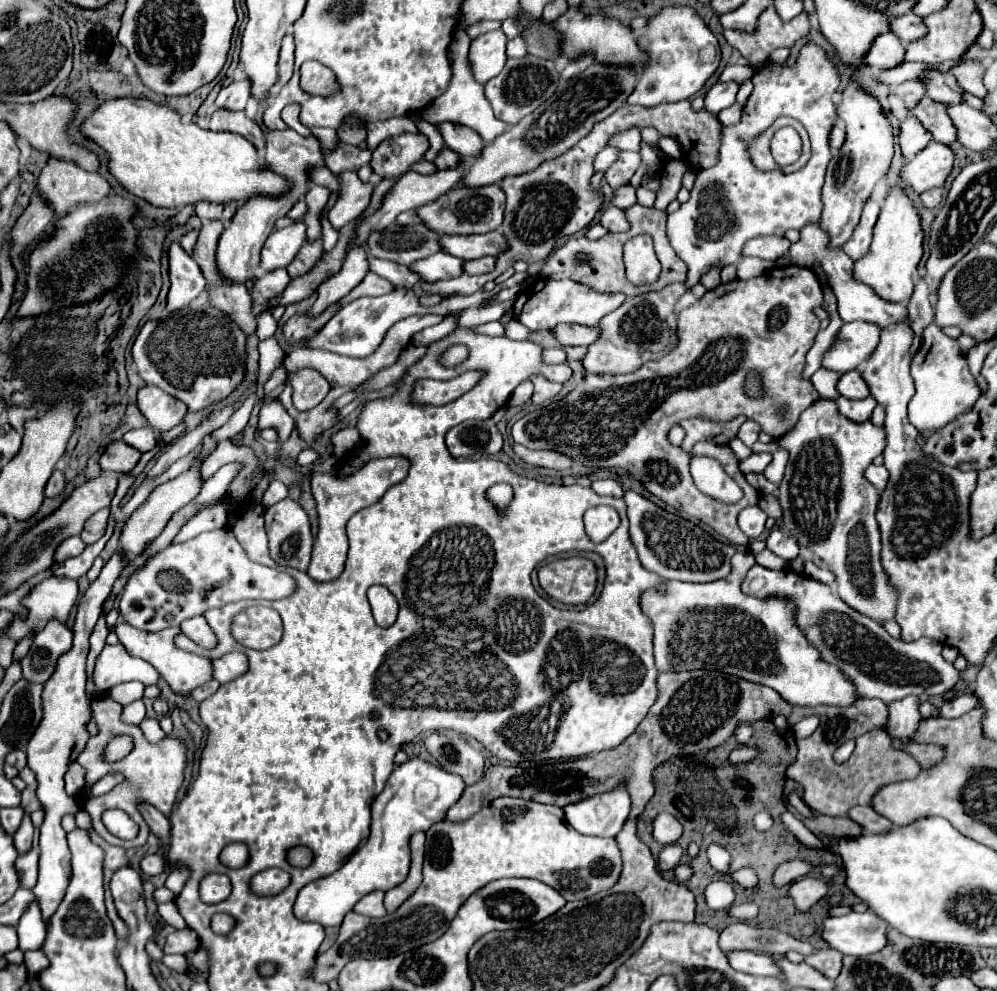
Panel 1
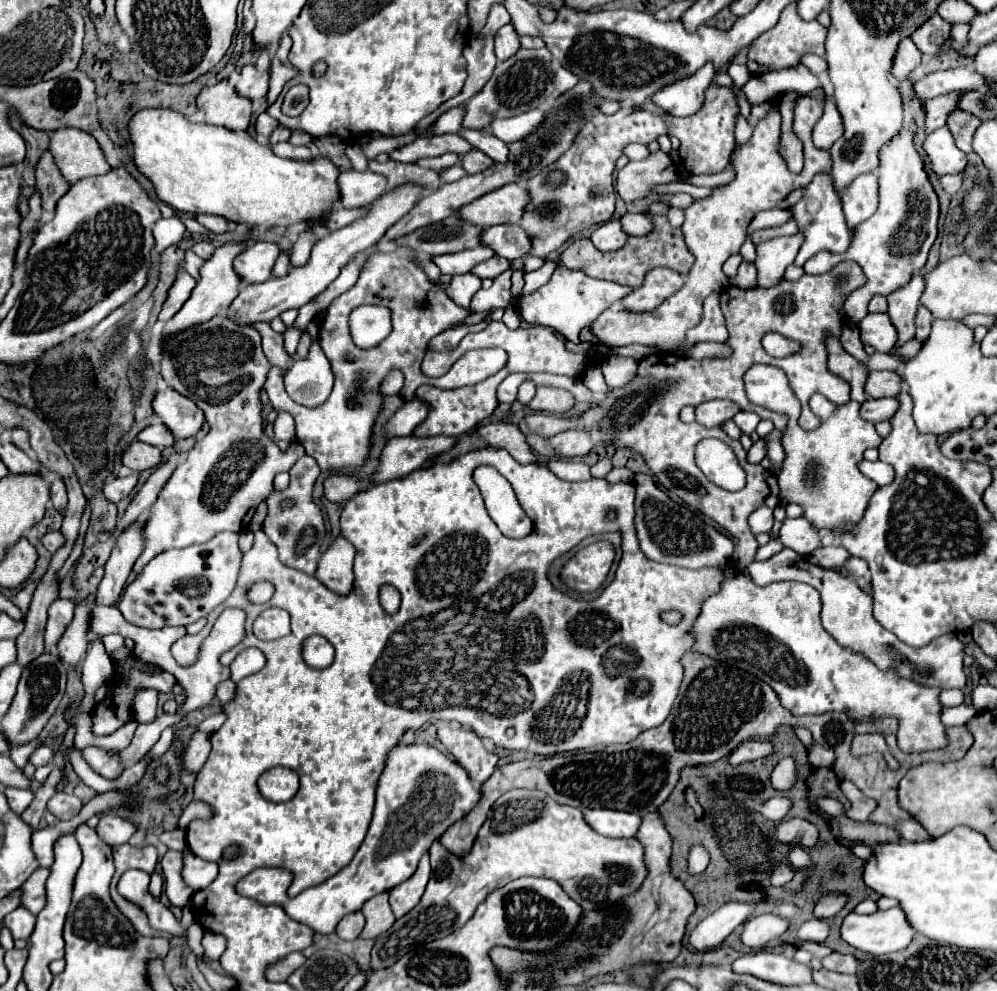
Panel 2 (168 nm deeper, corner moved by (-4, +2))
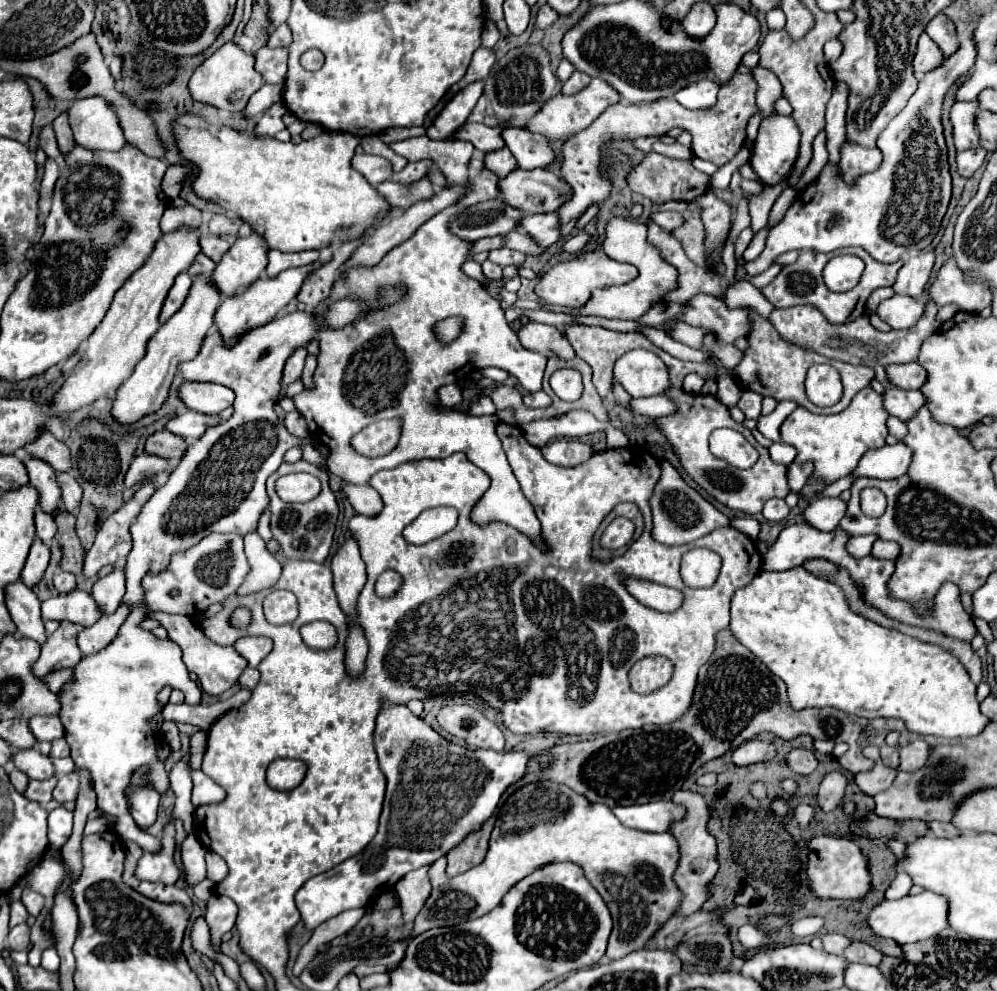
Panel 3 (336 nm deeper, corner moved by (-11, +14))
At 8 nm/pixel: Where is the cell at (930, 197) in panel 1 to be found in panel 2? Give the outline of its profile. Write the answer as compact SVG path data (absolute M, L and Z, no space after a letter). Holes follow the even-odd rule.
M963 173L943 175L943 177L941 177L941 185L943 185L943 189L945 189L947 193L951 193L951 195L955 195L955 193L959 191L961 183L963 183Z

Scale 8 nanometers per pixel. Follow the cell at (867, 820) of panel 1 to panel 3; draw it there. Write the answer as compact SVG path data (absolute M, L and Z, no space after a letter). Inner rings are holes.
M930 821L930 833L936 837L954 837L960 833L960 829L956 829L952 823L942 823L942 821Z

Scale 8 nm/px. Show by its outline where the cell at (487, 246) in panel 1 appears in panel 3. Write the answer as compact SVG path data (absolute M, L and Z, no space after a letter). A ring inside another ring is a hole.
M538 213L538 215L524 215L518 221L518 231L528 233L536 245L550 247L560 239L560 223L556 213Z

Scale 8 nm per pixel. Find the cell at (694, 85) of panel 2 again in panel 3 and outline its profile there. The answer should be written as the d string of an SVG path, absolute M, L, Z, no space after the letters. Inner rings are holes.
M702 79L702 81L696 81L696 83L690 83L686 85L684 89L680 89L674 99L686 107L686 109L708 109L710 105L714 105L716 101L716 93L718 93L718 85L714 81L708 81L708 79Z

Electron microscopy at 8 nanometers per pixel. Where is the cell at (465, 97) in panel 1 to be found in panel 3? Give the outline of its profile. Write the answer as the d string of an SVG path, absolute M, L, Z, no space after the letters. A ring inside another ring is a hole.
M592 79L592 83L576 95L556 93L554 97L550 97L550 101L546 105L542 105L542 109L526 121L526 129L532 133L542 133L552 143L562 141L562 139L568 139L568 137L584 131L602 111L606 111L610 105L614 105L618 101L620 101L620 97L618 97L618 93L614 93L614 89L610 89L610 85L606 85L598 79Z

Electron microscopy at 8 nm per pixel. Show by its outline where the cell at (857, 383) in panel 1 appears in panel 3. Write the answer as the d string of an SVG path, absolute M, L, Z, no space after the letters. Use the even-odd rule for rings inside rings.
M916 361L898 363L886 367L886 379L900 389L920 389L926 381L926 371Z

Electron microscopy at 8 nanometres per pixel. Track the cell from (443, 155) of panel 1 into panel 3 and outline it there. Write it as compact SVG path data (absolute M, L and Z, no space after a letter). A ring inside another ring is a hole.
M502 147L502 149L498 149L498 151L486 153L486 157L484 157L484 167L490 169L492 173L496 173L498 177L506 177L506 175L516 167L516 161L514 161L514 155L510 153L510 149Z

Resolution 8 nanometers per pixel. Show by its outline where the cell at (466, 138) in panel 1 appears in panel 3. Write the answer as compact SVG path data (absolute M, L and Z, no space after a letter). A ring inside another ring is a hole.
M506 127L502 131L502 139L522 169L548 167L554 161L554 151L540 133L530 133L520 127Z

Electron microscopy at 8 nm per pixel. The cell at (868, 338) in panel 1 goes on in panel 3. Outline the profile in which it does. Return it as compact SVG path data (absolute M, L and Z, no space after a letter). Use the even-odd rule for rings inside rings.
M894 295L878 305L876 315L892 329L908 329L910 325L914 325L914 321L918 321L922 311L924 305L920 301L914 301L912 297Z

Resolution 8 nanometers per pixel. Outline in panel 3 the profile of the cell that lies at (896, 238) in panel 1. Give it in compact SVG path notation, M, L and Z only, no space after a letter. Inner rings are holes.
M968 29L960 47L920 79L908 105L880 133L878 149L884 155L882 167L860 177L856 185L846 185L840 173L826 165L820 177L800 191L798 201L790 207L786 217L768 231L766 249L760 257L744 265L748 277L764 273L782 253L792 249L830 253L834 249L858 245L880 263L894 263L908 251L926 249L940 229L952 191L948 151L940 125L942 99L950 85L974 65L974 57L976 43L972 29Z

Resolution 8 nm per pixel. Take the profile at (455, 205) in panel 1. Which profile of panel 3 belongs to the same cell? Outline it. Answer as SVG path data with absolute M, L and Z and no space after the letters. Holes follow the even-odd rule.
M514 169L508 173L508 177L498 181L498 189L502 201L514 209L522 209L522 213L550 213L556 211L570 197L570 187L560 181L550 169Z

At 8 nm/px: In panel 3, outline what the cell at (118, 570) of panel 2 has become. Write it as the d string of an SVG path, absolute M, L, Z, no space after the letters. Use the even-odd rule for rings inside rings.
M116 565L112 573L108 573L106 577L100 577L92 587L92 597L94 601L98 601L104 613L114 613L114 609L122 603L124 593L126 593L124 565Z

